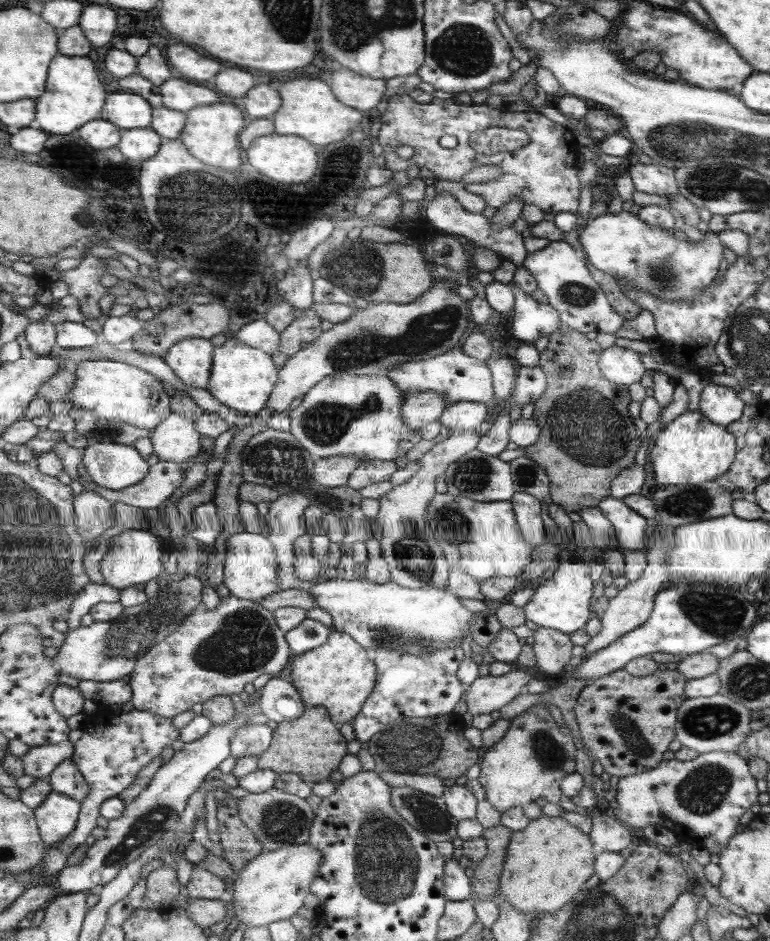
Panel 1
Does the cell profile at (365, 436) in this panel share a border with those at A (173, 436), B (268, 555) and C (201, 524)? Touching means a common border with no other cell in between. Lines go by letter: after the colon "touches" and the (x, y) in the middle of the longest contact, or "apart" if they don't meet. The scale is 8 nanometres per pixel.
A: apart
B: apart
C: apart

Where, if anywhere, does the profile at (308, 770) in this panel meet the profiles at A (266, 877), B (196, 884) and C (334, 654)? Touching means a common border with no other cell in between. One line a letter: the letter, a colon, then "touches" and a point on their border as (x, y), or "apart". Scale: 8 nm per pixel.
A: apart
B: apart
C: touches (318, 706)

